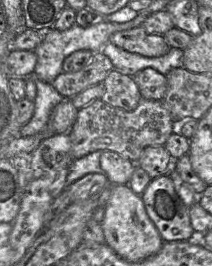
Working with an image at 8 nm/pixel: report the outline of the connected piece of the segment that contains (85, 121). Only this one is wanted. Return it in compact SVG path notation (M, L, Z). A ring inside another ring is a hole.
M141 97L138 106L127 111L97 99L78 111L76 121L69 131L71 155L76 160L95 151L113 151L137 165L145 148L164 146L170 135L178 130L178 126L163 100Z

